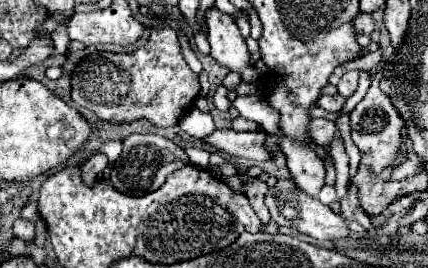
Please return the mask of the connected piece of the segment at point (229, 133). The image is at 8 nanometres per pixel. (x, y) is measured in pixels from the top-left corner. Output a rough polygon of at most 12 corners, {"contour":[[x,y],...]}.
{"contour":[[213,131],[205,139],[223,157],[271,161],[263,133]]}

